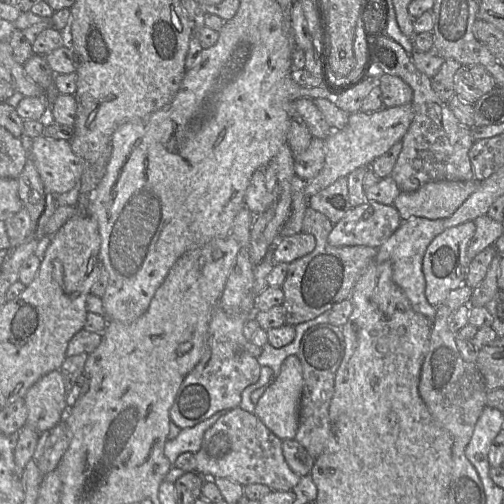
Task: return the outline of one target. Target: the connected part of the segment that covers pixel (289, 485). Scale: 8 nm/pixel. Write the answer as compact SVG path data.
M240 407L228 410L204 433L201 447L194 454L195 472L205 479L226 478L247 486L264 484L272 491L290 491L301 477L291 470L282 451L282 440L254 414Z

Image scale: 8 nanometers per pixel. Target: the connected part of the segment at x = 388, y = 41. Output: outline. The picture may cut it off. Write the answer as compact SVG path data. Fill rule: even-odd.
M381 33L373 41L373 61L376 74L397 76L413 90L414 118L402 139L402 150L391 173L401 192L414 192L429 182L474 179L469 159L474 142L470 128L461 124L448 104L438 97L431 78L417 69L411 54L387 34Z

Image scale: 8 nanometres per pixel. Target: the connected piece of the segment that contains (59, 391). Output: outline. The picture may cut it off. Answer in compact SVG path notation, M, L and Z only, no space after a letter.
M59 370L51 371L31 386L24 399L28 410L26 425L38 433L51 431L68 411L66 390Z

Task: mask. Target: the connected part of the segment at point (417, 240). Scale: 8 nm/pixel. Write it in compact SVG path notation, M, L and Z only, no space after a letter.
M451 216L448 218L438 219L438 220L430 220L422 217L414 217L414 218L410 218L408 220L402 221L399 228L392 234L392 236L382 246L378 248L378 254L375 258L376 263L383 263L385 261L389 261L391 263L392 269L393 269L392 278L395 284L398 285L406 294L407 298L411 303L412 308L416 312L423 314L431 322L433 322L435 318L437 308L432 306L428 302L425 295L426 281L422 270L423 258L424 258L426 249L429 246L429 244L432 242L432 240L436 236L441 234L443 232L442 229L445 226L447 226L444 220L448 220L449 218L451 218Z

